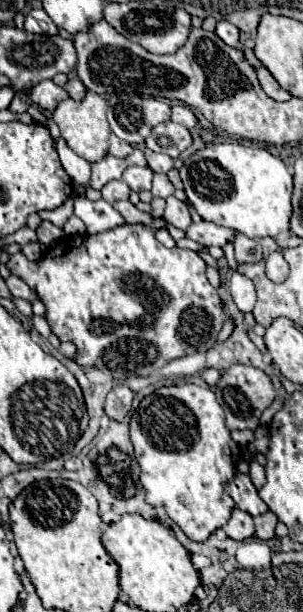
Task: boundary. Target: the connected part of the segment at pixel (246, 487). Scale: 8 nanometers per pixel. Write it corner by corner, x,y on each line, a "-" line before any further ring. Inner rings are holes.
236,474
234,480
226,486
226,492
232,496
236,506
240,510
248,512
250,516
258,516
258,514
268,512
268,506
258,496
258,492
256,492
248,474

